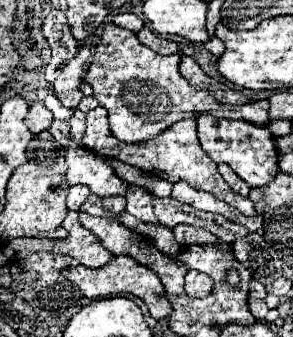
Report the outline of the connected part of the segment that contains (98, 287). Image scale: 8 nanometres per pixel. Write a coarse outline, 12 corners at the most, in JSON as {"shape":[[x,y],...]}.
{"shape":[[113,257],[99,269],[71,267],[89,299],[129,293],[153,319],[171,313],[159,277],[135,259]]}

